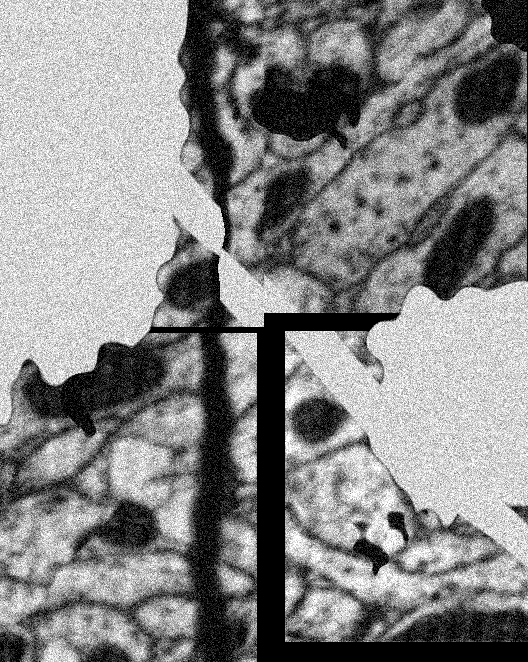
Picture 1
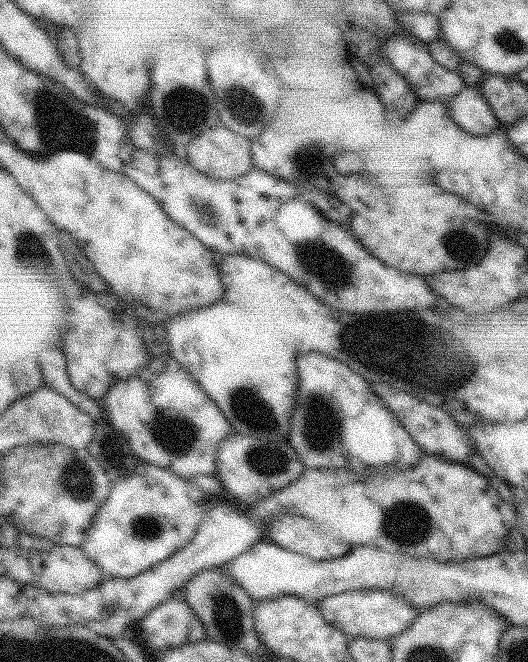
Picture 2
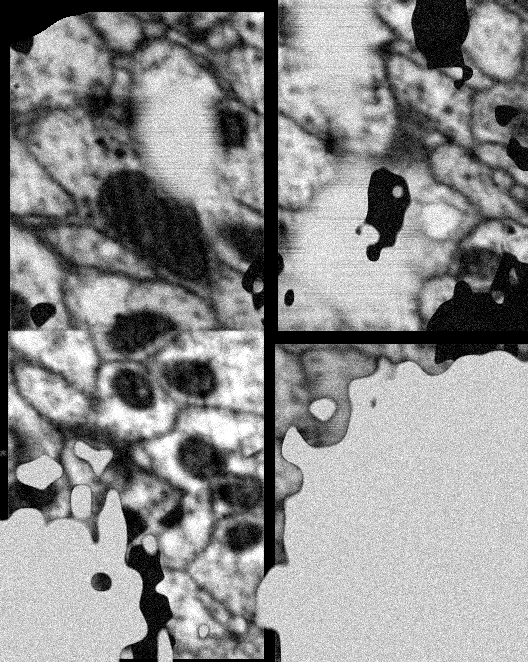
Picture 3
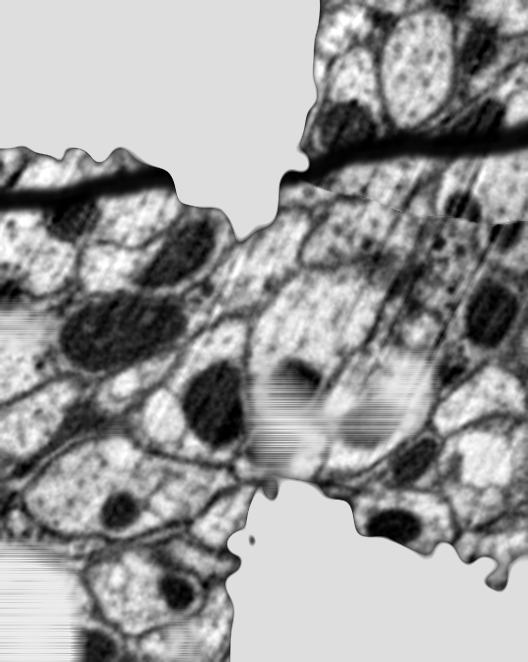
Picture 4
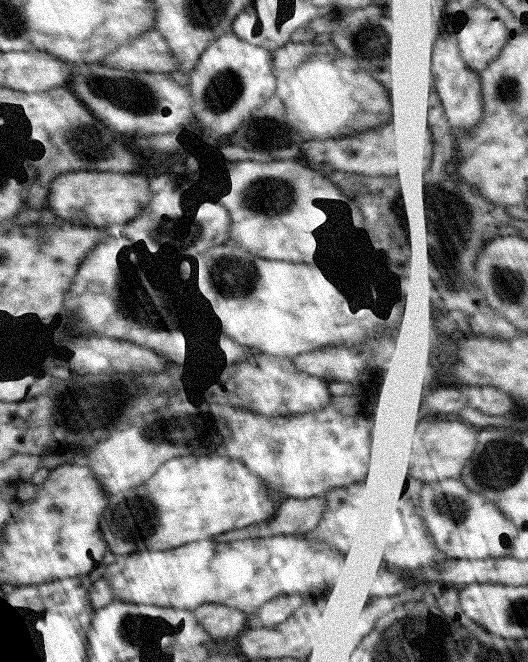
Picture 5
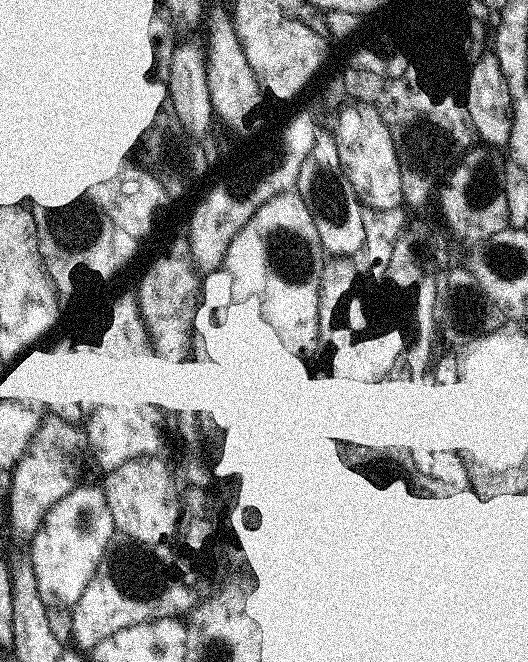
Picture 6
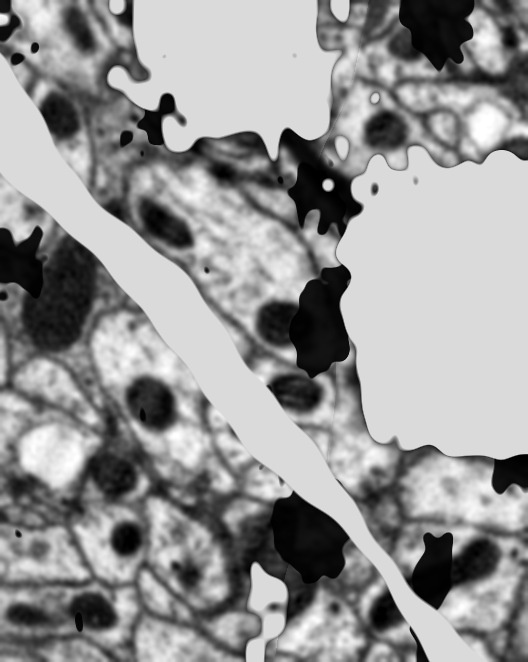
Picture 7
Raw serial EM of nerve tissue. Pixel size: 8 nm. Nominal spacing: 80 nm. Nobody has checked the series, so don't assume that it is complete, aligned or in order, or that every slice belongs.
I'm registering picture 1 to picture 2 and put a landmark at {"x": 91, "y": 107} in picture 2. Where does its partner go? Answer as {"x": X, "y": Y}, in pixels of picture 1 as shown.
{"x": 467, "y": 57}

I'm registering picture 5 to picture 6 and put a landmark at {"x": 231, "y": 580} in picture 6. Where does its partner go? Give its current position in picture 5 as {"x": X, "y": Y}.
{"x": 523, "y": 375}

